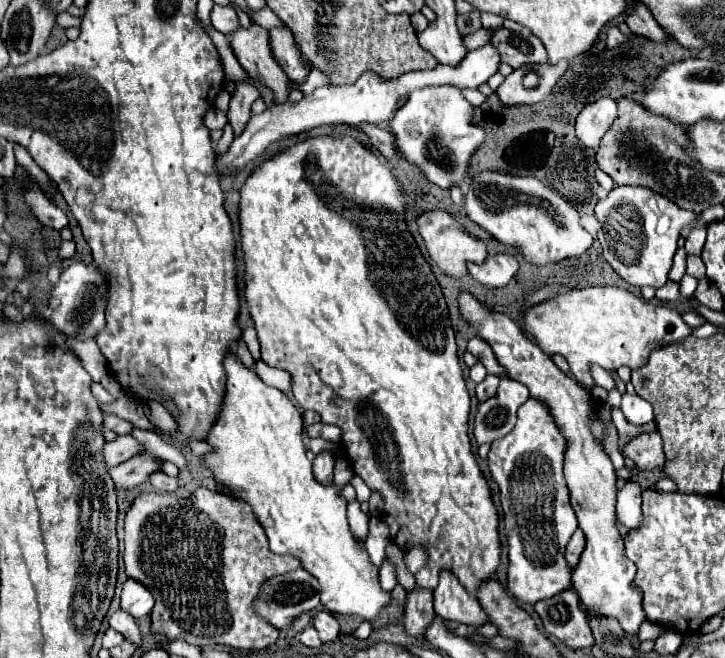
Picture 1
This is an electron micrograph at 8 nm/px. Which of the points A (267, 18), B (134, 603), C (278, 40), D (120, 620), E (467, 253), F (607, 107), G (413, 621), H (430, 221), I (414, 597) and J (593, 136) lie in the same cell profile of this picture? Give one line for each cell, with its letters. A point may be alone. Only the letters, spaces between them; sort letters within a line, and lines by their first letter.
A
B
C
D
E H
F J
G I

